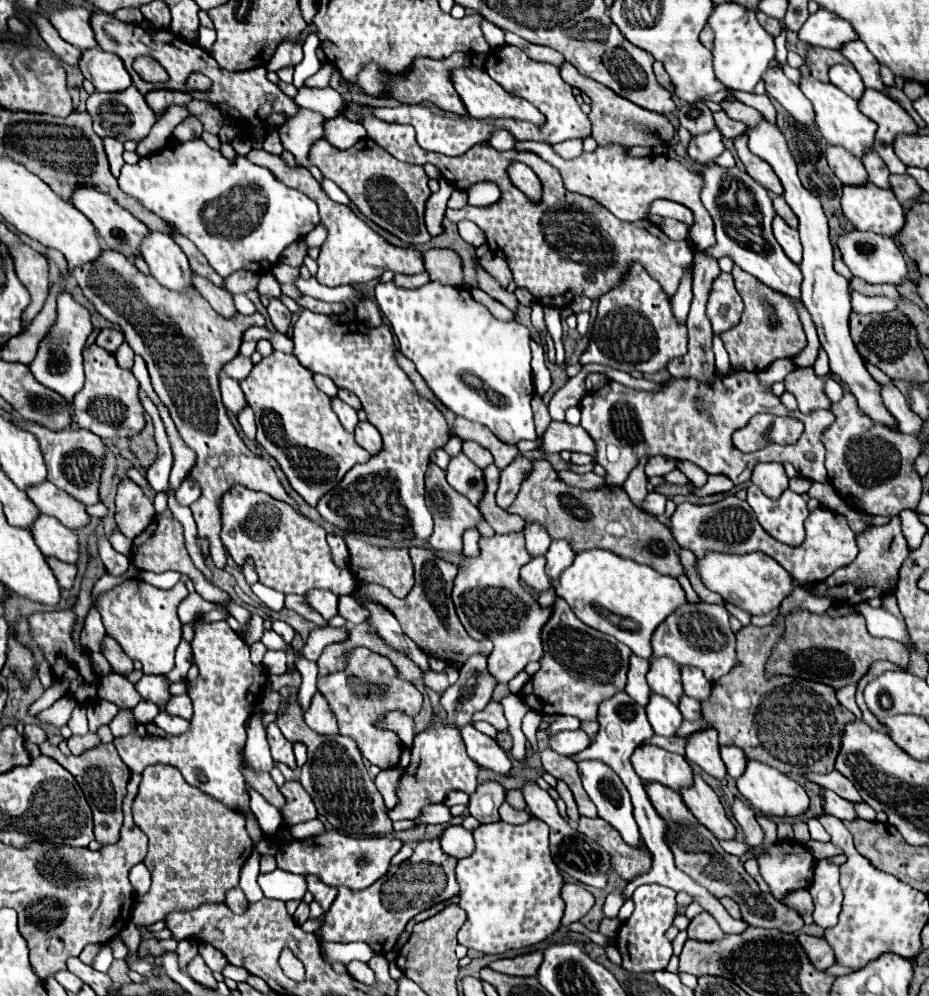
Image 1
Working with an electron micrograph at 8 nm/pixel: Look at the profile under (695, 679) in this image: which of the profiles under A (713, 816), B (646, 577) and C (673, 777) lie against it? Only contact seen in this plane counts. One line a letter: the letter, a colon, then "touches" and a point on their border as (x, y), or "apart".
A: apart
B: apart
C: apart

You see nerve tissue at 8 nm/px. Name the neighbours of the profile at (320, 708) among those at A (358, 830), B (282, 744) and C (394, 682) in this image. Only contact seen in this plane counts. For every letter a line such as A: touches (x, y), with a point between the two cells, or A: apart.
A: touches (313, 729)
B: apart
C: touches (331, 708)

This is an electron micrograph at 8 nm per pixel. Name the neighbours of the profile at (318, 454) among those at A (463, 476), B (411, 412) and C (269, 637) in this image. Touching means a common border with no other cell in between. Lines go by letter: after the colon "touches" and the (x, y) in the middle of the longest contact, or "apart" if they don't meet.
A: apart
B: touches (341, 479)
C: apart

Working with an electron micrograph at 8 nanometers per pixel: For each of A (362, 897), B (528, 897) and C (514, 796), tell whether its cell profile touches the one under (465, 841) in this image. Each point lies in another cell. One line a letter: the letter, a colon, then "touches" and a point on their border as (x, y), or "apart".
A: touches (446, 851)
B: touches (473, 850)
C: apart

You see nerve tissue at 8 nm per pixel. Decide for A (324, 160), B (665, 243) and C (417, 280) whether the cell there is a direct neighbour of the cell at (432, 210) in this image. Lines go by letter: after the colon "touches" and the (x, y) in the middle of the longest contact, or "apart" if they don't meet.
A: touches (424, 219)
B: touches (448, 181)
C: apart

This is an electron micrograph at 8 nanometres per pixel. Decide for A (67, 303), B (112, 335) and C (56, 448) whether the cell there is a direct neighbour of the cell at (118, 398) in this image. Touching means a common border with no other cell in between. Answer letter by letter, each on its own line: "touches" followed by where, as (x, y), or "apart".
A: touches (84, 375)
B: touches (103, 349)
C: touches (91, 432)

